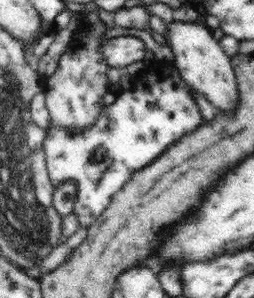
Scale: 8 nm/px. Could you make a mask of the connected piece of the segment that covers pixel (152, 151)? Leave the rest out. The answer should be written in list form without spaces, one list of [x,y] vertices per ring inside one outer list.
[[[167,62],[159,64],[159,82],[137,82],[132,89],[125,90],[122,94],[119,94],[112,104],[105,106],[99,116],[97,116],[97,122],[93,126],[87,126],[83,130],[77,130],[77,132],[68,132],[66,128],[48,128],[47,138],[44,140],[43,149],[45,152],[45,160],[47,171],[49,171],[49,179],[53,183],[53,187],[57,188],[62,182],[73,182],[76,186],[77,194],[75,194],[75,202],[73,202],[72,212],[77,215],[77,221],[79,221],[79,227],[89,228],[93,226],[98,216],[109,206],[112,196],[119,192],[125,186],[125,183],[133,176],[133,173],[148,164],[151,164],[160,154],[163,154],[167,147],[178,141],[184,134],[194,131],[203,122],[201,113],[199,112],[199,106],[192,96],[190,86],[182,79],[180,72],[171,68],[171,65]]]

